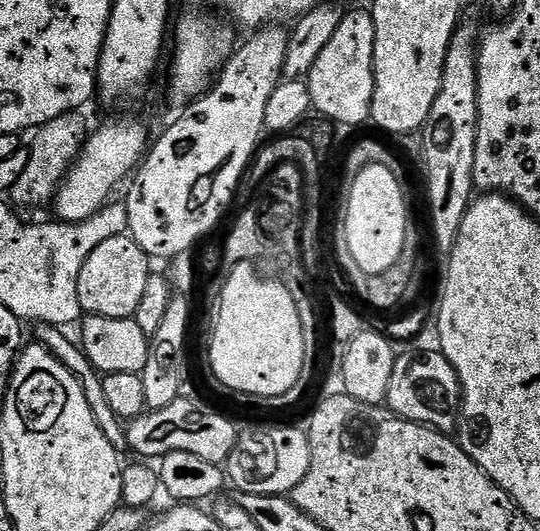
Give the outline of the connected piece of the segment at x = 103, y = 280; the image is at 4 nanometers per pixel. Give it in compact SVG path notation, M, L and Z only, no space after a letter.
M129 233L112 236L112 240L104 240L88 260L84 260L84 268L80 268L80 280L76 284L76 292L80 296L80 308L83 315L95 314L109 318L133 318L140 299L144 297L144 288L152 281L150 274L152 259L136 244Z

